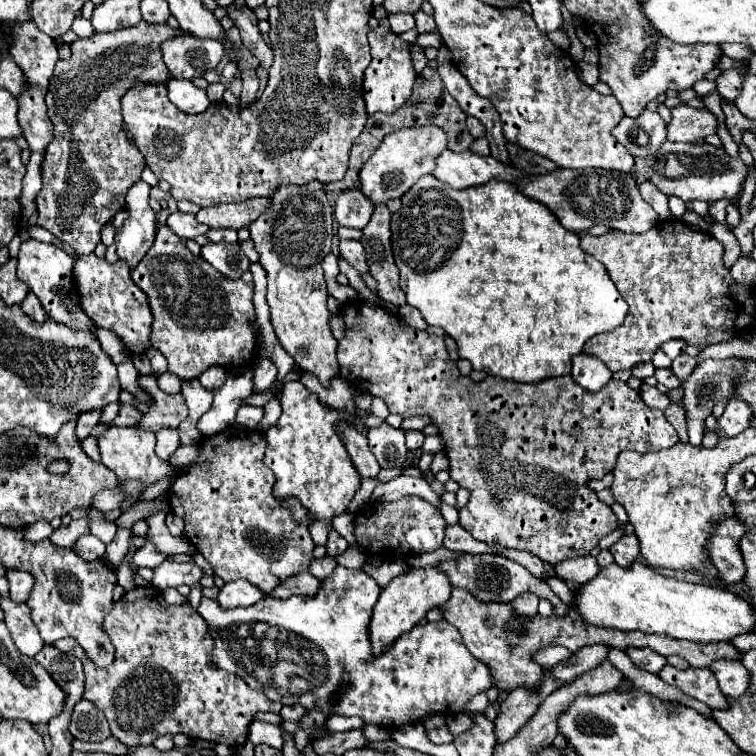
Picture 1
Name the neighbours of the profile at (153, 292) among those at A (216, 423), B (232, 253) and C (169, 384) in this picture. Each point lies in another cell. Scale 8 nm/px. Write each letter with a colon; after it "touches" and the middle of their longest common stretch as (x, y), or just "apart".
A: touches (241, 369)
B: touches (217, 269)
C: touches (176, 375)

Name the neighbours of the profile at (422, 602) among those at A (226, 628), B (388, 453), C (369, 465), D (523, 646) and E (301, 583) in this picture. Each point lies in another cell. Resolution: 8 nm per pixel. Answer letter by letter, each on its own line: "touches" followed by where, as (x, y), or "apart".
A: touches (368, 626)
B: apart
C: apart
D: touches (447, 599)
E: apart

